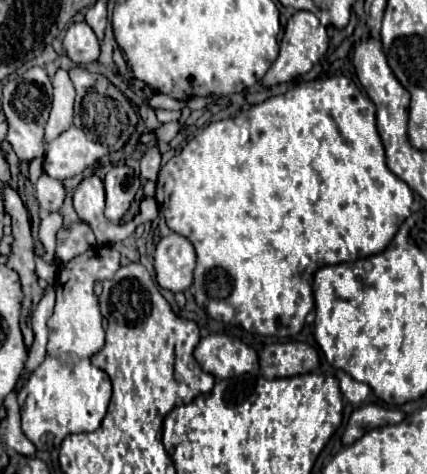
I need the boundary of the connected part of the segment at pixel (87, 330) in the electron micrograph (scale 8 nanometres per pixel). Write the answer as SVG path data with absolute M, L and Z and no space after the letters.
M92 247L90 251L86 251L86 253L78 255L78 257L74 257L72 261L68 261L66 265L62 265L62 269L60 269L60 279L58 279L58 283L56 283L56 307L54 307L52 317L48 319L50 339L48 339L46 348L46 359L44 359L44 363L40 363L40 365L32 371L28 385L22 389L22 393L20 393L20 395L17 395L20 409L22 409L22 415L24 415L24 419L22 419L24 435L26 435L26 437L28 437L28 439L36 445L36 449L48 449L48 451L50 451L50 449L58 447L58 445L64 441L64 437L66 437L66 435L82 433L82 431L96 431L96 429L100 427L100 423L102 423L104 415L106 415L106 409L108 409L108 403L110 403L110 397L112 397L110 377L108 377L104 371L96 369L96 367L90 363L90 357L92 357L96 351L100 351L100 349L104 347L104 327L102 327L102 315L100 315L100 309L98 309L98 297L94 295L94 283L96 283L96 281L102 281L102 279L106 279L106 277L112 277L112 275L118 271L118 267L120 267L120 253L118 253L114 247Z

